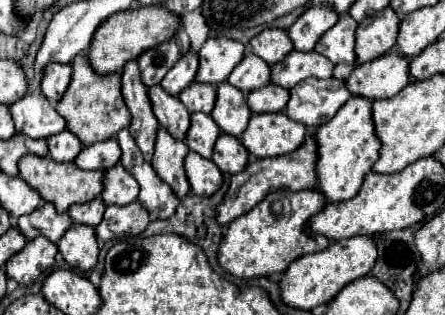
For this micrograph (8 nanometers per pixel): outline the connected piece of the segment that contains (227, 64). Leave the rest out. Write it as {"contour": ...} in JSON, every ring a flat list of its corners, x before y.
{"contour":[[209,37,199,51,199,71,195,79,199,83,219,85,229,77,235,65,241,63,243,55,243,43,227,37]]}

